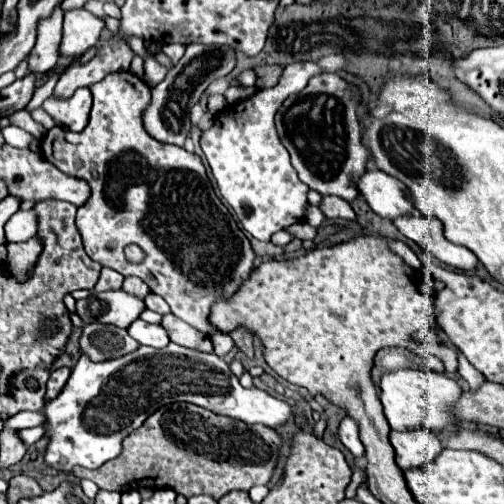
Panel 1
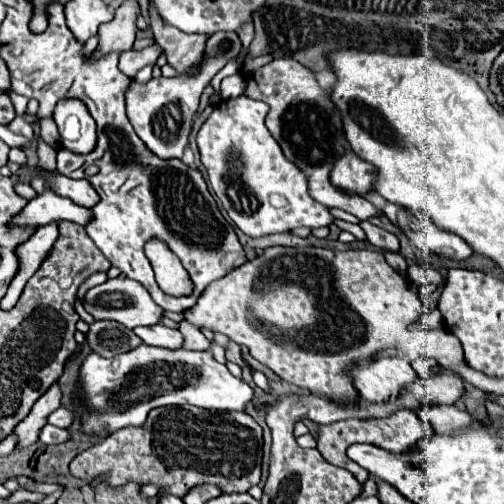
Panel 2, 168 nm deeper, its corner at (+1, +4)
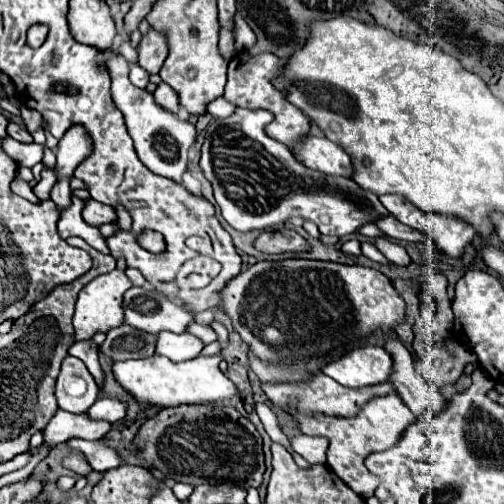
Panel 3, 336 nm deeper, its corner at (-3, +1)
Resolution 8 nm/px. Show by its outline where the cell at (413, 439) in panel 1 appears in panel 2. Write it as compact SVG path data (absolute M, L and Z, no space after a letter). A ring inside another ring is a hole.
M397 410L395 414L391 414L387 418L381 418L381 420L379 418L377 420L375 418L369 418L369 420L357 420L355 418L355 420L333 422L329 426L319 426L319 430L317 430L317 450L331 464L337 464L337 466L349 470L362 484L369 478L369 473L347 456L347 448L351 444L365 442L365 444L375 444L379 448L385 448L389 452L405 452L405 450L417 446L427 434L429 434L429 428L421 418L417 418L417 412L413 412L413 410Z

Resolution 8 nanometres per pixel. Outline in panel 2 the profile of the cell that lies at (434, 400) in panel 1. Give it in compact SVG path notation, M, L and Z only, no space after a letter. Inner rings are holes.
M373 358L351 368L355 390L369 402L385 402L403 392L417 378L415 370L401 358Z

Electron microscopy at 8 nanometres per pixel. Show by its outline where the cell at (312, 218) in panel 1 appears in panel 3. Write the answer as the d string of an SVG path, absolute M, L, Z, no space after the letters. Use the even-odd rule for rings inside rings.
M363 241L363 243L361 243L361 253L363 253L365 257L377 261L377 263L389 263L389 261L381 255L381 251L379 251L371 241Z

